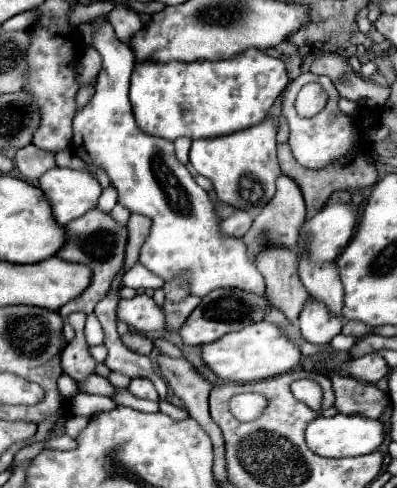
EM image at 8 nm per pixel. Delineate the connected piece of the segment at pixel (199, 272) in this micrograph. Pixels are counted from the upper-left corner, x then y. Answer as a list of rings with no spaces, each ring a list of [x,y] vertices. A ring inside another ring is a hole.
[[[108,19],[94,29],[92,47],[102,57],[102,69],[96,79],[94,97],[74,115],[72,145],[82,161],[98,163],[106,169],[112,185],[118,189],[118,201],[130,213],[142,213],[152,219],[140,263],[164,281],[188,271],[190,291],[196,297],[206,297],[214,289],[232,287],[264,295],[264,279],[256,265],[248,261],[244,241],[220,231],[220,217],[214,211],[214,203],[190,171],[176,161],[174,143],[148,135],[136,125],[128,101],[134,53],[126,43],[116,39]]]

